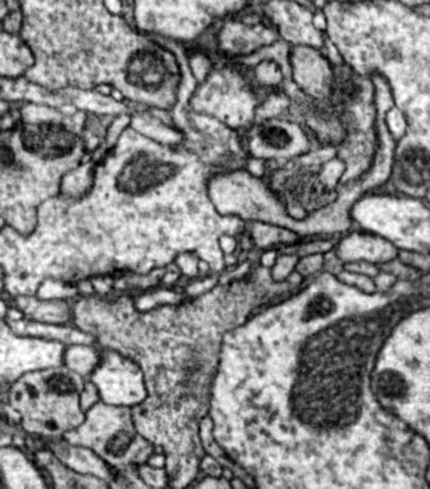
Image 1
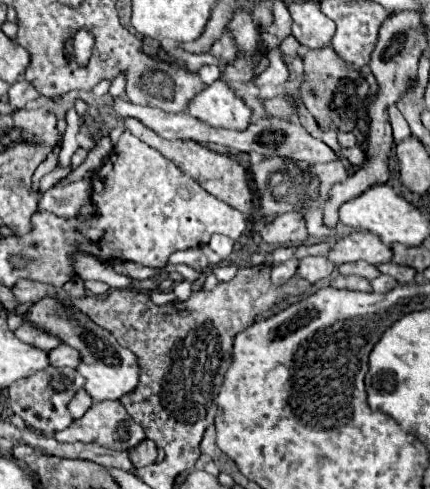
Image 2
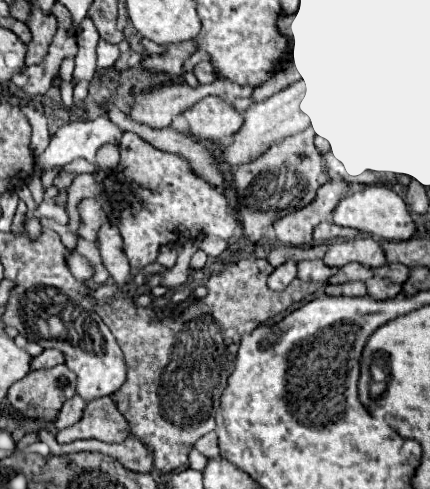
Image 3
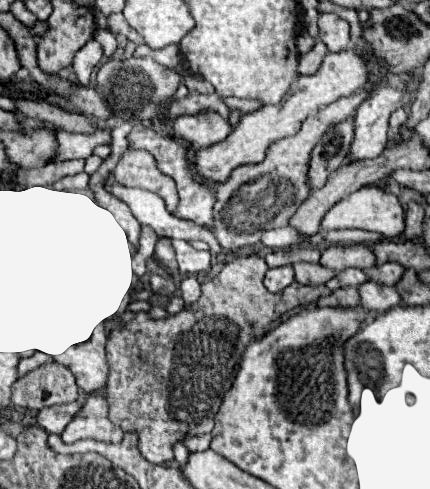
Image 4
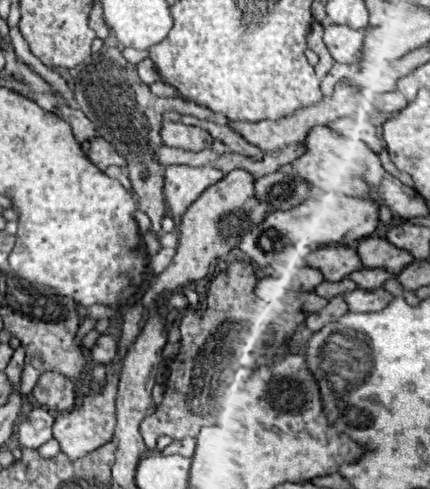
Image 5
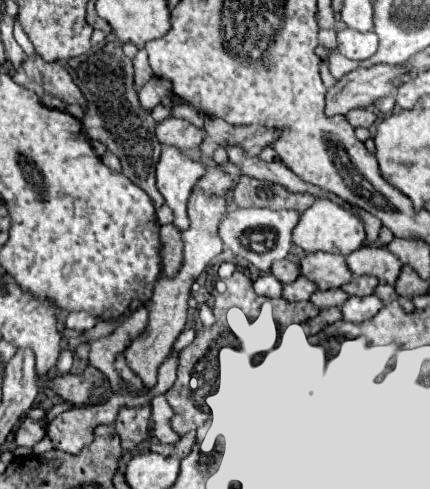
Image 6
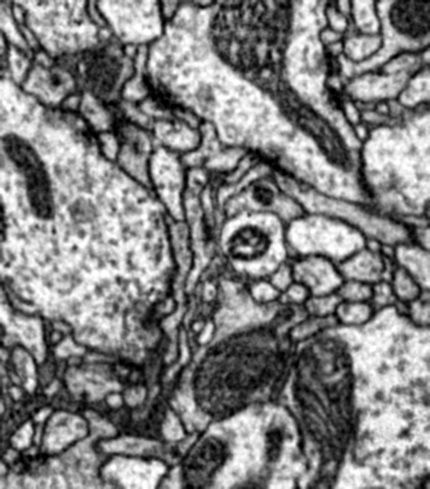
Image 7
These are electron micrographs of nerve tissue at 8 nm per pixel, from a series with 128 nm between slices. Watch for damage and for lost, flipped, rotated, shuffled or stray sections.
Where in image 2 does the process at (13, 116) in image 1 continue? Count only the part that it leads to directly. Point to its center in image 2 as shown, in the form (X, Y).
(21, 95)

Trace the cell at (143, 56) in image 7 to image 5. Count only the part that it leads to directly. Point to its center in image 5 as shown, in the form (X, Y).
(147, 71)

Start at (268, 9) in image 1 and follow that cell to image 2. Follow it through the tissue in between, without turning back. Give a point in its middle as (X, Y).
(313, 29)

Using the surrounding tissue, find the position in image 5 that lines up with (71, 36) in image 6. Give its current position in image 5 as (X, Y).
(69, 40)

